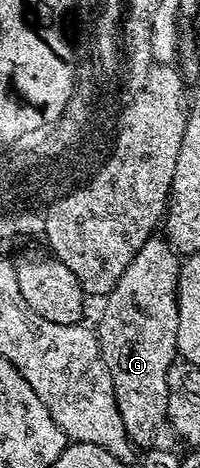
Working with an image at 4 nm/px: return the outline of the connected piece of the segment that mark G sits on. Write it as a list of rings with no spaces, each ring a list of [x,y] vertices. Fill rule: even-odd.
[[[153,236],[143,244],[140,252],[136,252],[136,256],[132,256],[132,264],[128,264],[128,268],[124,268],[124,276],[120,276],[120,280],[116,280],[116,288],[112,288],[110,293],[105,295],[102,306],[102,315],[98,318],[98,326],[96,325],[96,333],[98,335],[98,347],[102,353],[104,364],[108,368],[108,376],[112,376],[112,388],[116,396],[116,408],[120,412],[120,420],[124,420],[124,428],[128,432],[131,443],[138,448],[150,448],[155,445],[154,437],[158,434],[161,426],[167,425],[166,413],[168,412],[168,372],[172,368],[172,364],[179,357],[178,352],[178,277],[182,274],[182,262],[180,255],[165,237]]]

